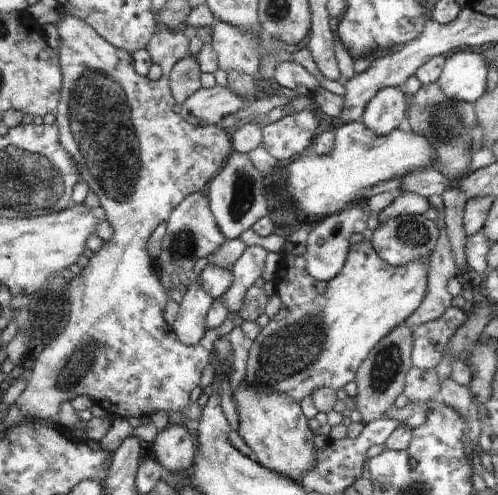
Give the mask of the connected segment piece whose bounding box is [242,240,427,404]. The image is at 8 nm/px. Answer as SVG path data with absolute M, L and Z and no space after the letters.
M366 240L350 244L344 266L337 276L326 283L326 289L321 295L314 290L315 280L304 270L302 256L292 256L282 250L279 250L279 256L277 272L271 282L274 293L280 299L281 309L259 330L257 337L248 343L247 364L242 382L259 393L265 390L286 395L297 404L322 387L335 392L354 381L354 373L369 350L420 306L425 293L427 263L414 261L392 268L377 258Z

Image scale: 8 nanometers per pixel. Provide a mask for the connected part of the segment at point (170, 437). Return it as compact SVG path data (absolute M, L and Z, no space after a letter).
M169 422L168 428L159 432L153 446L152 456L166 472L181 475L194 466L196 442L183 426Z

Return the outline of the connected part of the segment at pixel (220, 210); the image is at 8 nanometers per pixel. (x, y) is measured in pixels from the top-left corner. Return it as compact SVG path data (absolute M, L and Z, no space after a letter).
M234 153L223 169L210 179L207 186L208 210L215 227L227 239L237 239L244 230L249 229L260 217L273 215L267 207L265 188L267 179L262 176L247 160L246 154Z

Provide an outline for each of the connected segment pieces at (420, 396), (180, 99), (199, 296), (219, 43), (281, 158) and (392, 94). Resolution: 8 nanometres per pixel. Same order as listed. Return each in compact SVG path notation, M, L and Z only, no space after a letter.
M410 367L404 377L402 394L408 401L433 400L439 391L439 382L433 369L425 371Z
M185 56L176 63L169 75L170 86L176 103L183 105L199 88L200 71L195 56Z
M189 277L190 286L187 288L180 308L172 324L178 340L185 345L198 344L206 333L206 314L210 311L212 299L198 286L198 278Z
M216 22L212 27L210 41L218 70L234 71L238 74L256 78L258 74L258 59L256 58L255 39L252 35L235 29L226 23Z
M311 108L285 115L277 122L261 126L260 146L275 161L285 164L301 155L312 143L317 119Z
M386 87L379 90L365 104L359 122L373 135L387 135L397 128L406 116L406 103L402 88Z

